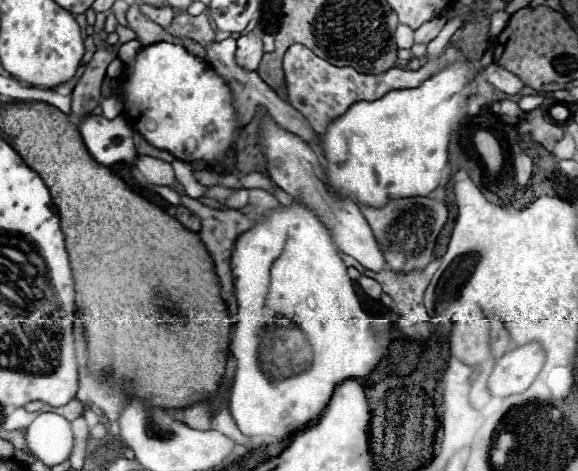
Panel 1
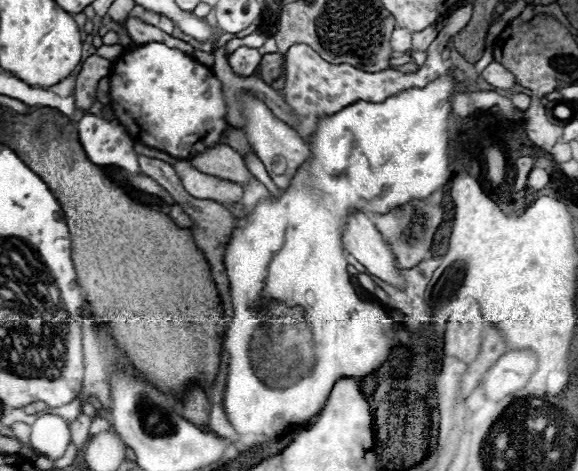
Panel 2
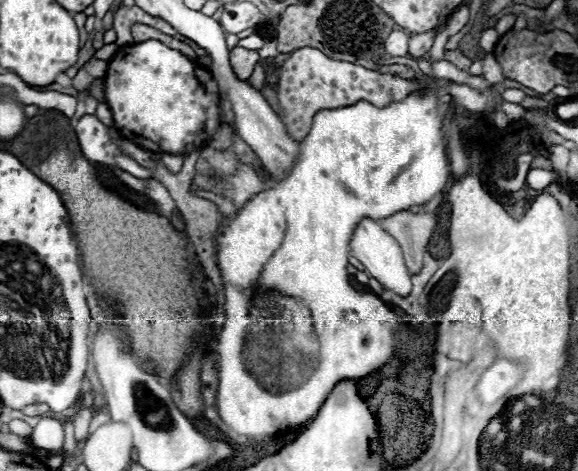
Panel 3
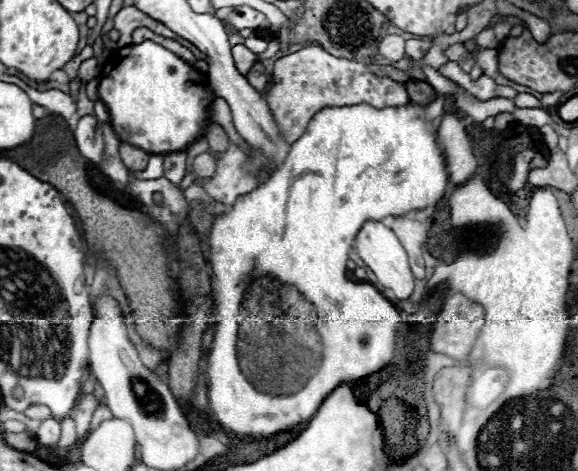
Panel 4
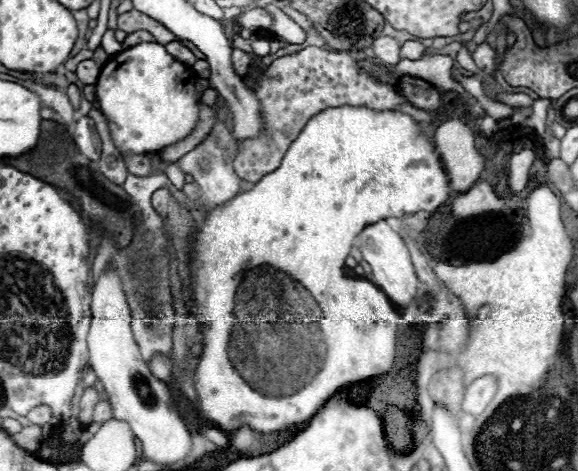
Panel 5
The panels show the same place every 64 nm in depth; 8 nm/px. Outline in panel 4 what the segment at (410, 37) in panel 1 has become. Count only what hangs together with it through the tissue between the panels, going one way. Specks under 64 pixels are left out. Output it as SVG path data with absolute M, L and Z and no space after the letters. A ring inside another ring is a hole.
M388 34L378 44L378 54L390 62L398 62L404 58L404 38L396 34Z

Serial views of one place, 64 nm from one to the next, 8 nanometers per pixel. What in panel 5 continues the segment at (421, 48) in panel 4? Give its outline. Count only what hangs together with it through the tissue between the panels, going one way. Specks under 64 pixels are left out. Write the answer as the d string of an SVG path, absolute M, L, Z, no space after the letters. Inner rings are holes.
M406 42L402 46L400 56L402 56L402 60L418 60L424 54L424 50L426 50L426 46L420 42Z

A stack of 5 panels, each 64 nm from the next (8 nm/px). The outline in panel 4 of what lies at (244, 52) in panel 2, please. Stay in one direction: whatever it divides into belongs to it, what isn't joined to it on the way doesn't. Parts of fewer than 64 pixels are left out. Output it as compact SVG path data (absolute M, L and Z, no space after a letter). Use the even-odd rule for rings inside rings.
M238 44L232 48L232 54L234 54L234 62L236 62L236 68L242 76L246 76L250 72L250 68L256 64L258 56L254 52L250 52L244 44Z

